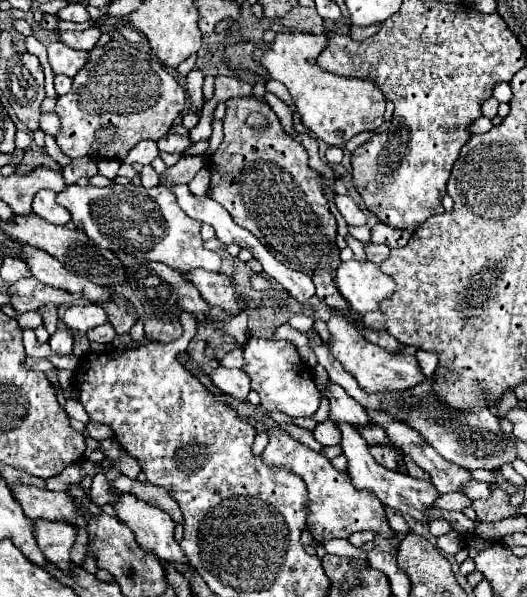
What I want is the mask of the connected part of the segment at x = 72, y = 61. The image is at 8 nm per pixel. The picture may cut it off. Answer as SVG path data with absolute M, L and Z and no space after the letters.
M51 43L47 47L47 53L49 53L51 69L67 77L75 77L77 71L81 71L87 63L87 51L77 51L63 43Z

